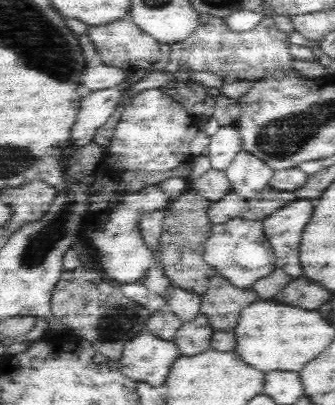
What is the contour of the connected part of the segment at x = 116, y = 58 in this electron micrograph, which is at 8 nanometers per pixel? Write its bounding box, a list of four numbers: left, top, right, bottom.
[87,16,161,73]

